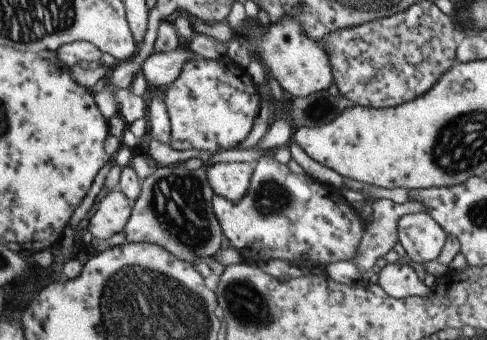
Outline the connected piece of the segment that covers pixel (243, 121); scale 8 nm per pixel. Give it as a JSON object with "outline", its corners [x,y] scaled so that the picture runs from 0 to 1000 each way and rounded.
{"outline":[[[398,159],[368,232],[335,268],[353,362],[351,435],[366,444],[400,438],[441,453],[483,438],[511,400],[538,303],[536,271],[505,200],[466,168],[421,176]]]}

